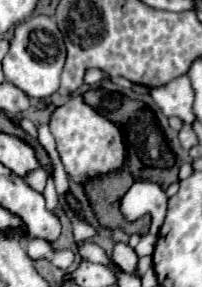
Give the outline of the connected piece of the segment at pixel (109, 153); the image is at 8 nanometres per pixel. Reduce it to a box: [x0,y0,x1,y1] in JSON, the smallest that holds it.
[50,94,126,184]

